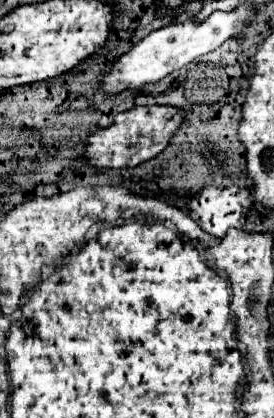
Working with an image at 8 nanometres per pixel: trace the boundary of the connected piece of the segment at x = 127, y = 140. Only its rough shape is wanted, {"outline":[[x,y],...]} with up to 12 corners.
{"outline":[[139,106],[87,138],[99,168],[137,166],[185,124],[175,106]]}

